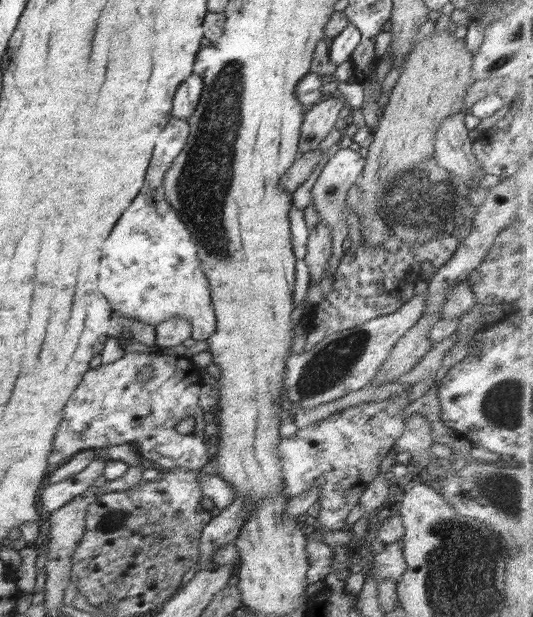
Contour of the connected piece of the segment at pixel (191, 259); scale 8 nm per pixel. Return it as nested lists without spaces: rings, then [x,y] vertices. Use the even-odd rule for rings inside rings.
[[[171,117],[155,144],[153,158],[147,170],[145,186],[141,188],[139,196],[131,202],[131,206],[123,212],[119,222],[113,228],[113,234],[103,244],[103,260],[99,268],[99,290],[109,300],[112,309],[121,313],[123,317],[137,319],[155,326],[170,318],[184,318],[190,325],[190,337],[198,340],[207,340],[216,329],[216,314],[211,300],[211,289],[207,275],[203,274],[201,260],[197,258],[197,246],[195,240],[191,240],[192,234],[185,226],[182,218],[173,209],[173,206],[165,200],[163,179],[165,173],[171,167],[175,158],[183,152],[183,148],[189,137],[190,127],[187,121]]]

